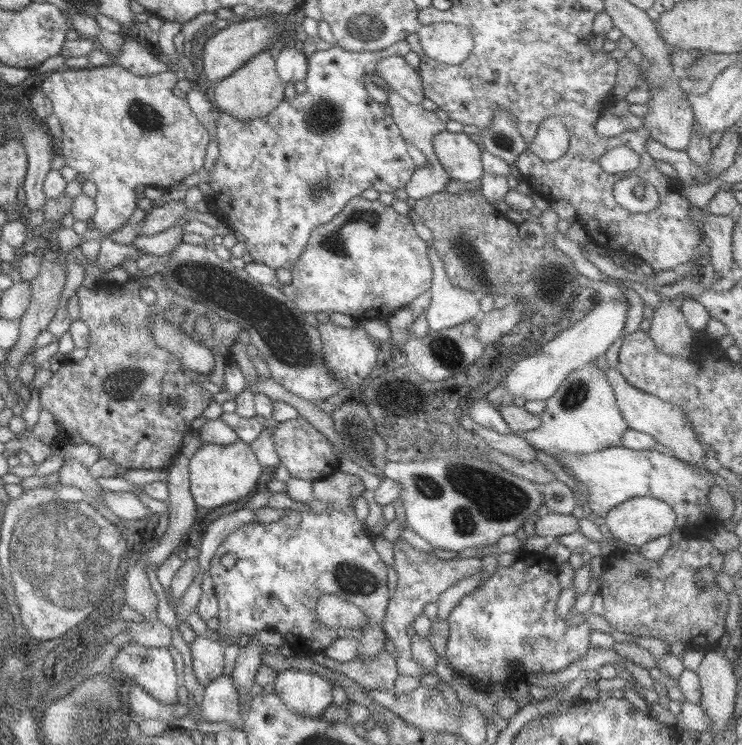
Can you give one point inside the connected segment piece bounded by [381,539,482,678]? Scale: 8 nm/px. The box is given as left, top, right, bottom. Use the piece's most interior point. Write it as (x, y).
(421, 577)

